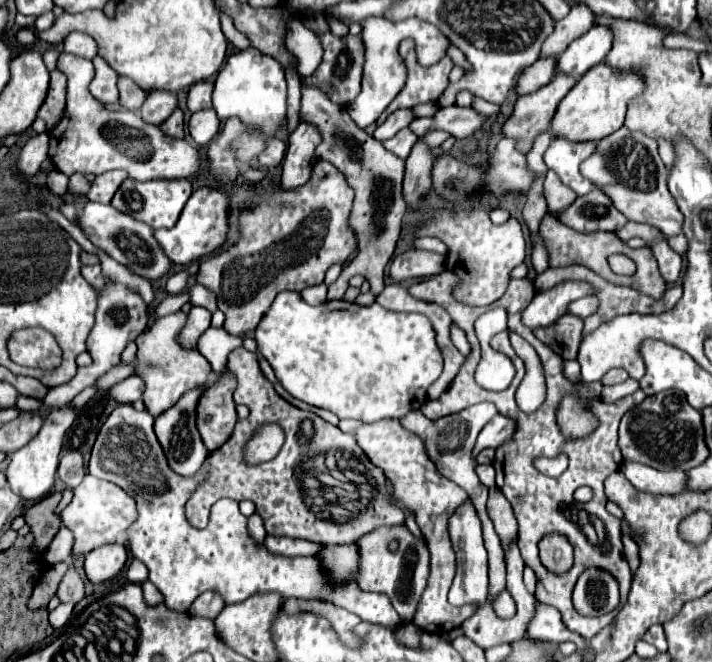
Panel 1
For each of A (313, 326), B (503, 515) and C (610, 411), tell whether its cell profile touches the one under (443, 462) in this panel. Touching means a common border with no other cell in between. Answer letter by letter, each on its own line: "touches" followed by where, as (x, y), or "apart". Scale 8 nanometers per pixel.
A: touches (410, 412)
B: touches (487, 502)
C: touches (460, 410)

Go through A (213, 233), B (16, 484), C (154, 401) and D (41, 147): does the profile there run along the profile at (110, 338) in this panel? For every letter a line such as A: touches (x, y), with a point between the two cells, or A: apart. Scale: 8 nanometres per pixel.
A: apart
B: touches (59, 407)
C: touches (144, 330)
D: apart

